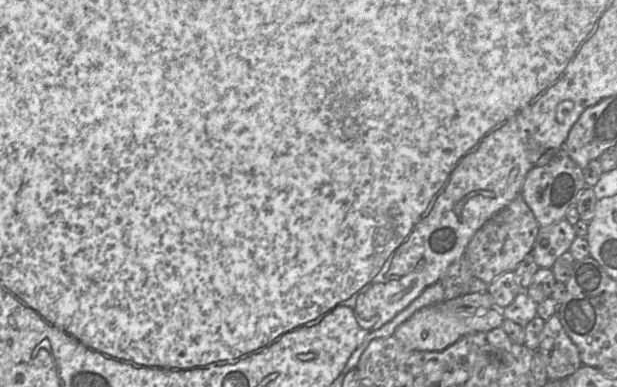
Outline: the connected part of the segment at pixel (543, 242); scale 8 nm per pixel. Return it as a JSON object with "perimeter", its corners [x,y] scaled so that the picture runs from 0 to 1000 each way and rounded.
{"perimeter":[[[917,566],[875,587],[861,649],[870,685],[893,695],[901,669],[922,649],[932,612],[929,581]]]}

